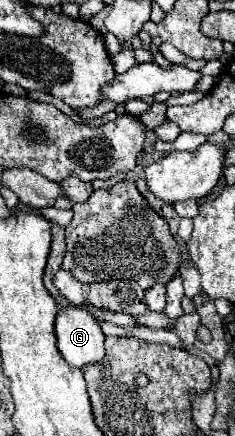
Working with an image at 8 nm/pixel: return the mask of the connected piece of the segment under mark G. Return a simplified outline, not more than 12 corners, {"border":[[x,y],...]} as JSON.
{"border":[[60,308],[58,350],[70,366],[104,358],[104,334],[82,308]]}

